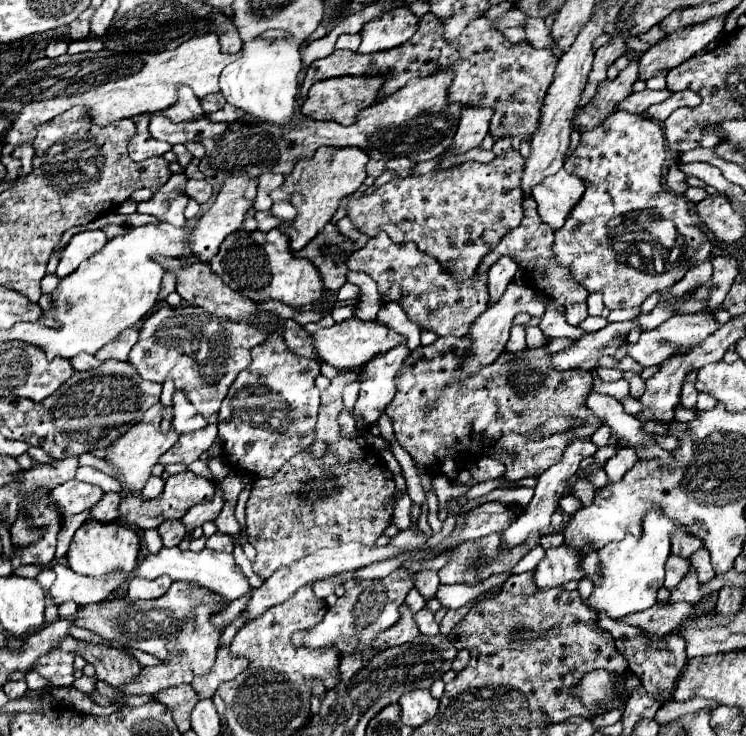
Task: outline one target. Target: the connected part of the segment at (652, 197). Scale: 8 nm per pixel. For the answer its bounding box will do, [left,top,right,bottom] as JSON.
[553,110,711,310]

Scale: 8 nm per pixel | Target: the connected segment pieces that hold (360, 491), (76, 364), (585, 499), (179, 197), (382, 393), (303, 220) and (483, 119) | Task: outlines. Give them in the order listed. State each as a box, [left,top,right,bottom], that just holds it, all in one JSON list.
[[245,370,395,580],[69,354,101,370],[571,480,595,506],[137,174,189,226],[353,346,411,428],[271,148,369,250],[453,108,491,154]]

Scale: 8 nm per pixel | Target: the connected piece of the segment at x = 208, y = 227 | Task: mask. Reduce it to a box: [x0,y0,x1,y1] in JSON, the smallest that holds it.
[189,176,257,262]

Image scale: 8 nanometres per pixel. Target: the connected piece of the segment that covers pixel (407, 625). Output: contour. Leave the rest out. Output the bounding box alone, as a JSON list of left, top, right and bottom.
[371,604,419,652]

